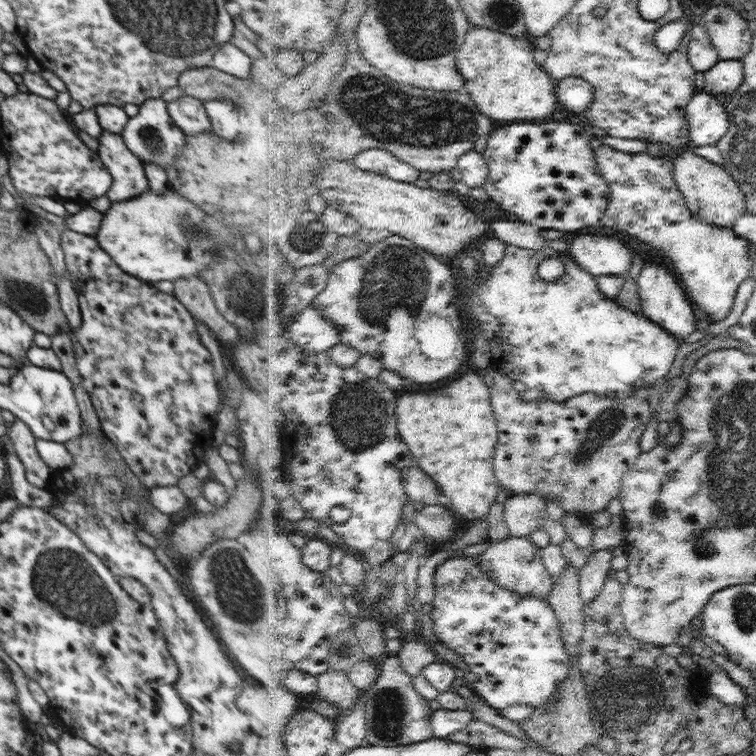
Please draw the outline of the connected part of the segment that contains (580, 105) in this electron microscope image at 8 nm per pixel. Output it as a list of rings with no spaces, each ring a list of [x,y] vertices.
[[[570,76],[558,82],[559,102],[570,111],[585,113],[592,108],[597,97],[596,85],[586,78]]]

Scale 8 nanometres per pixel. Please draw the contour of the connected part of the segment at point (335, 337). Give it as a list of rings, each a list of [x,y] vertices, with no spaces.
[[[311,305],[292,323],[290,334],[310,353],[329,352],[342,342],[340,328]]]

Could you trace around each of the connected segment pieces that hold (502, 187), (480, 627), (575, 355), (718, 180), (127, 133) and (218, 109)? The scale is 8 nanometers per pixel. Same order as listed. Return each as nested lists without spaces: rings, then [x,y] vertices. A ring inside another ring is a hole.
[[[520,122],[498,128],[491,134],[484,152],[490,165],[490,176],[484,188],[492,200],[504,210],[514,213],[520,221],[541,229],[576,232],[586,226],[602,225],[611,206],[613,190],[599,164],[592,146],[594,135],[585,126],[572,122]]]
[[[478,556],[450,558],[438,568],[436,585],[438,594],[432,612],[436,636],[462,656],[470,669],[479,675],[478,682],[472,685],[474,693],[480,694],[501,712],[516,704],[530,704],[538,708],[559,700],[560,685],[566,683],[572,673],[572,656],[564,642],[564,622],[550,600],[522,596],[520,592],[512,592],[502,584],[496,584],[482,570]]]
[[[507,243],[507,255],[506,258],[502,259],[500,264],[495,267],[489,267],[490,273],[488,279],[486,279],[486,272],[484,268],[479,269],[478,274],[474,279],[470,280],[470,302],[468,302],[468,308],[470,308],[470,314],[474,316],[476,320],[476,326],[480,326],[486,334],[486,338],[490,340],[490,344],[493,348],[493,364],[499,372],[504,372],[510,378],[516,380],[521,380],[529,388],[540,388],[547,394],[547,399],[552,402],[568,402],[575,398],[576,396],[584,395],[590,392],[596,392],[600,396],[612,396],[613,398],[620,397],[634,397],[636,390],[638,388],[644,388],[646,384],[656,384],[658,380],[666,378],[667,374],[672,372],[672,366],[674,366],[674,360],[676,360],[676,354],[680,352],[680,345],[682,340],[676,338],[672,332],[668,332],[664,326],[656,324],[654,320],[650,320],[646,314],[641,312],[632,312],[628,310],[626,306],[619,302],[619,300],[614,300],[614,298],[608,298],[602,292],[599,286],[598,277],[591,272],[588,272],[580,263],[574,258],[574,255],[570,251],[560,253],[552,246],[544,247],[544,249],[528,249],[516,246],[516,244]],[[558,256],[562,257],[566,261],[566,274],[564,278],[560,278],[558,282],[548,282],[540,276],[540,264],[546,260],[548,257]]]
[[[686,151],[675,158],[675,177],[682,189],[688,205],[696,218],[708,224],[734,228],[736,219],[747,213],[745,196],[739,183],[723,165],[714,164],[694,151]]]
[[[163,99],[145,100],[134,117],[129,117],[122,134],[120,134],[124,144],[142,162],[152,162],[164,168],[172,165],[172,160],[176,153],[180,153],[180,146],[186,143],[186,134],[180,130],[168,114],[167,102]]]
[[[214,99],[204,102],[204,108],[212,122],[212,130],[228,140],[238,140],[238,116],[232,100]]]

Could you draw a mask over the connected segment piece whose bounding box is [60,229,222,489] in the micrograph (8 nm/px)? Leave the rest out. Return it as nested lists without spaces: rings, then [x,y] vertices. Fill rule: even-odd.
[[[62,229],[60,246],[64,250],[65,265],[70,272],[70,282],[76,288],[79,308],[82,315],[82,326],[78,330],[71,331],[72,348],[76,357],[76,367],[80,371],[82,387],[89,394],[91,404],[98,416],[103,434],[117,447],[120,457],[128,464],[129,470],[149,489],[152,487],[174,486],[180,478],[191,475],[196,465],[203,462],[207,449],[213,447],[211,434],[215,428],[216,415],[222,404],[222,391],[218,380],[215,380],[212,355],[202,344],[200,334],[190,311],[174,296],[164,293],[153,285],[142,282],[134,276],[128,276],[126,272],[116,266],[116,262],[104,249],[100,248],[94,236],[83,235],[68,229]]]

